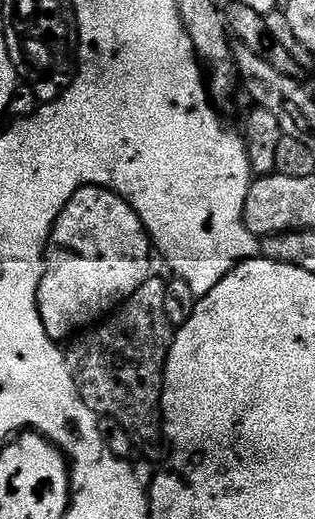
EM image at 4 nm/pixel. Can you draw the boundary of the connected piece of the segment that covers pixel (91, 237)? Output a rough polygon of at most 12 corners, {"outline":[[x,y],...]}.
{"outline":[[82,186],[55,218],[37,304],[55,343],[152,277],[120,194]]}

